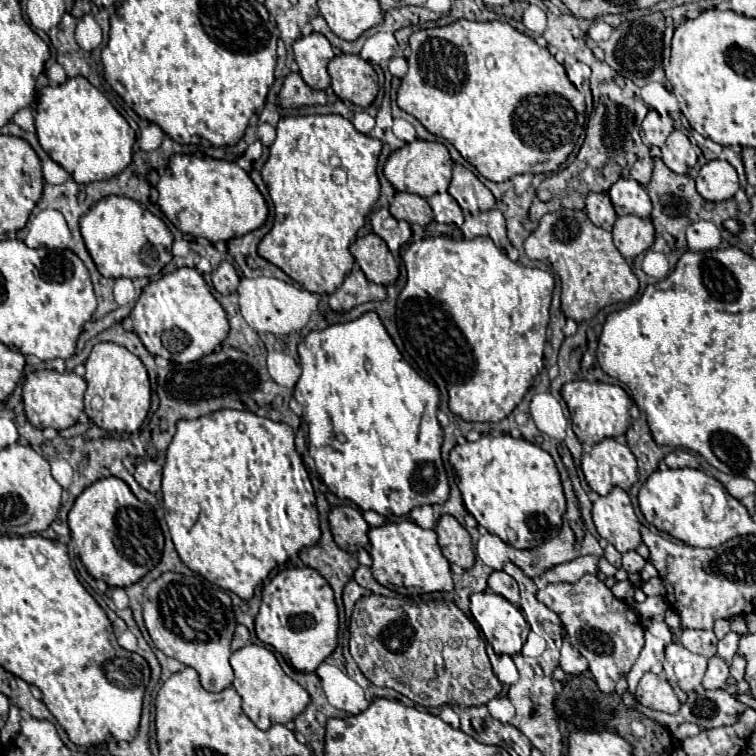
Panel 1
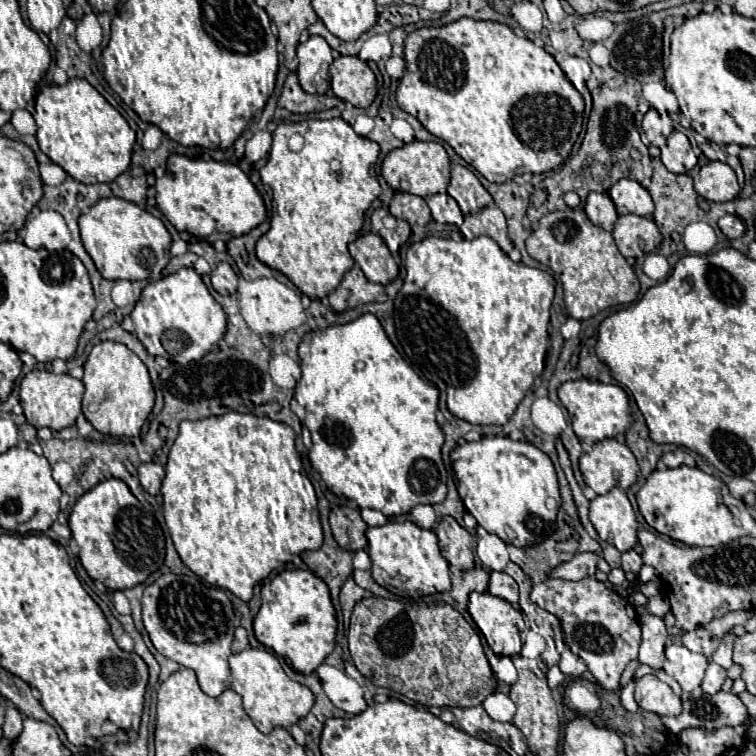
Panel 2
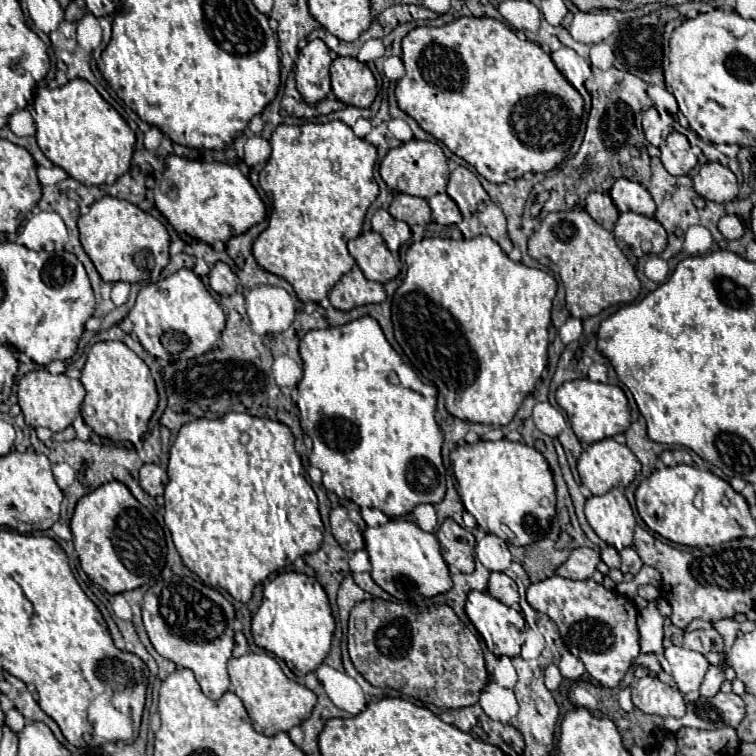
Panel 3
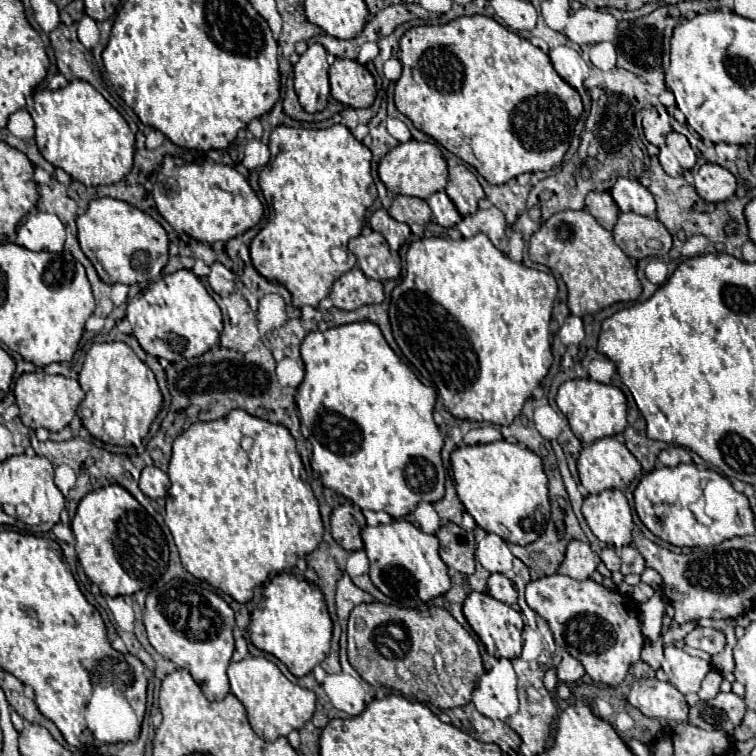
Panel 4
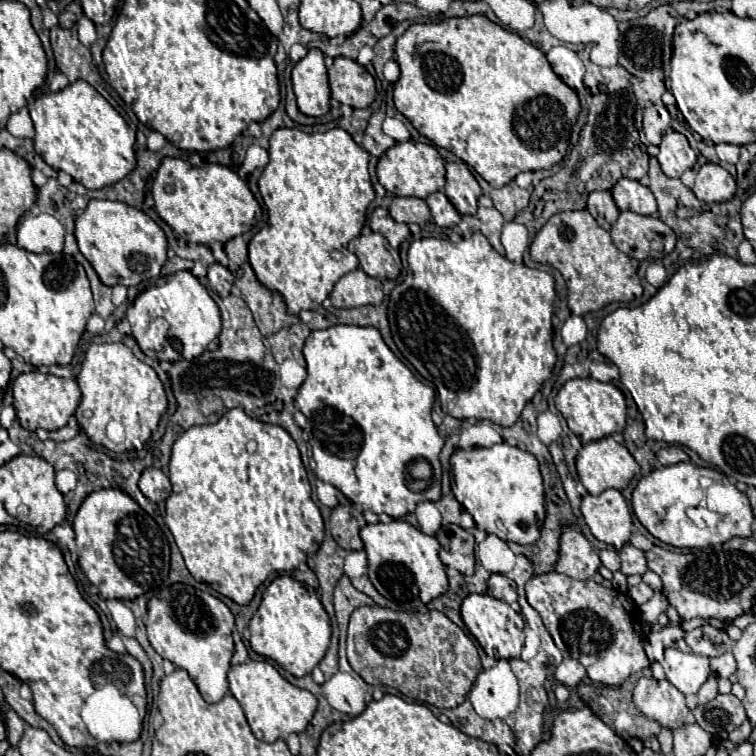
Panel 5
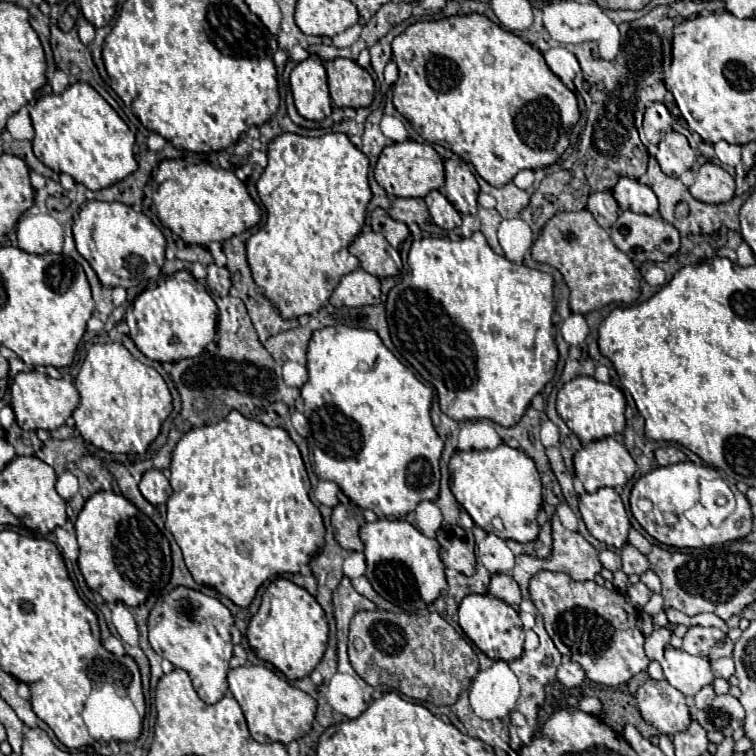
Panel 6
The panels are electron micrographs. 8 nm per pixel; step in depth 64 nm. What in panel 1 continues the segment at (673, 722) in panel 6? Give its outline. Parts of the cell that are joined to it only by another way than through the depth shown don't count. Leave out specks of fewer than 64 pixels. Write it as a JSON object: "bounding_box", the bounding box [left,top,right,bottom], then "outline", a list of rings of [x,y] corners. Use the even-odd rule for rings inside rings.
{"bounding_box":[636,672,680,714],"outline":[[[646,672],[640,678],[636,688],[636,700],[650,710],[660,710],[668,714],[676,714],[680,708],[680,700],[668,680],[662,674],[652,672]]]}

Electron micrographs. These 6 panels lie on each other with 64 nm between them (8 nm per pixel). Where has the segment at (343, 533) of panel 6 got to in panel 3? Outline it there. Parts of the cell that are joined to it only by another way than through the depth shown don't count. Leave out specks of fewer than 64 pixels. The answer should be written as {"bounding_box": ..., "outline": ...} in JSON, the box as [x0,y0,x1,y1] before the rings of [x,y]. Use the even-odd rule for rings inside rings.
{"bounding_box":[330,506,366,552],"outline":[[[338,506],[330,512],[330,526],[332,526],[332,534],[334,534],[336,542],[344,550],[348,550],[348,552],[364,550],[362,532],[364,532],[366,524],[364,524],[360,512]]]}

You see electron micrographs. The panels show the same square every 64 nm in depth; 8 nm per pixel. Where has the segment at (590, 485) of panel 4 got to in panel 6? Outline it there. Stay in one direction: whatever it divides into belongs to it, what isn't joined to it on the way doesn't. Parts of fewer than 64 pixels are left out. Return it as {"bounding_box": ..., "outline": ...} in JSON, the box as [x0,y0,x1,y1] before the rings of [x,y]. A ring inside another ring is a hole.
{"bounding_box":[574,436,636,492],"outline":[[[608,436],[580,448],[574,456],[574,470],[586,492],[596,492],[606,486],[624,486],[634,476],[636,462],[624,444]]]}

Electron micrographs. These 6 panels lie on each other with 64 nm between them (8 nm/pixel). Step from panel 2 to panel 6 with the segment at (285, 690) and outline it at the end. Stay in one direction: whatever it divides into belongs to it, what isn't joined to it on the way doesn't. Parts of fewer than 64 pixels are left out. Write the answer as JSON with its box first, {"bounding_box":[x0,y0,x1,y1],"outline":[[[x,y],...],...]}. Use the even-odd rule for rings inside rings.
{"bounding_box":[228,664,316,744],"outline":[[[246,664],[228,672],[228,684],[230,684],[230,694],[238,700],[246,716],[250,734],[256,742],[288,744],[290,740],[296,740],[310,730],[316,714],[316,700],[304,690],[290,686],[274,670],[266,666]]]}

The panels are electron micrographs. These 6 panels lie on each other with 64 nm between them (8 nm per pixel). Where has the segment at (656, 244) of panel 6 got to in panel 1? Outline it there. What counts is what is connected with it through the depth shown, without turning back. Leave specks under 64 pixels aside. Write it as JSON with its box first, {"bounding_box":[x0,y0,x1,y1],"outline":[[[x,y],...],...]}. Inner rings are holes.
{"bounding_box":[612,216,654,260],"outline":[[[620,216],[612,230],[614,244],[626,260],[636,258],[654,242],[654,226],[638,216]]]}

